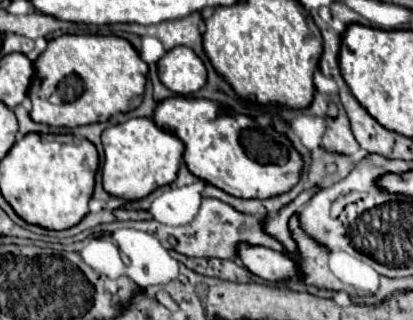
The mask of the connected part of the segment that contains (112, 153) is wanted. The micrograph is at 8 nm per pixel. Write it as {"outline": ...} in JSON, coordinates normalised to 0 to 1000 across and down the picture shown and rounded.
{"outline":[[[317,369],[298,388],[269,394],[249,413],[249,463],[254,463],[254,513],[249,513],[249,588],[283,613],[337,625],[385,581],[414,575],[429,550],[443,444],[409,413],[395,413],[366,369]]]}

